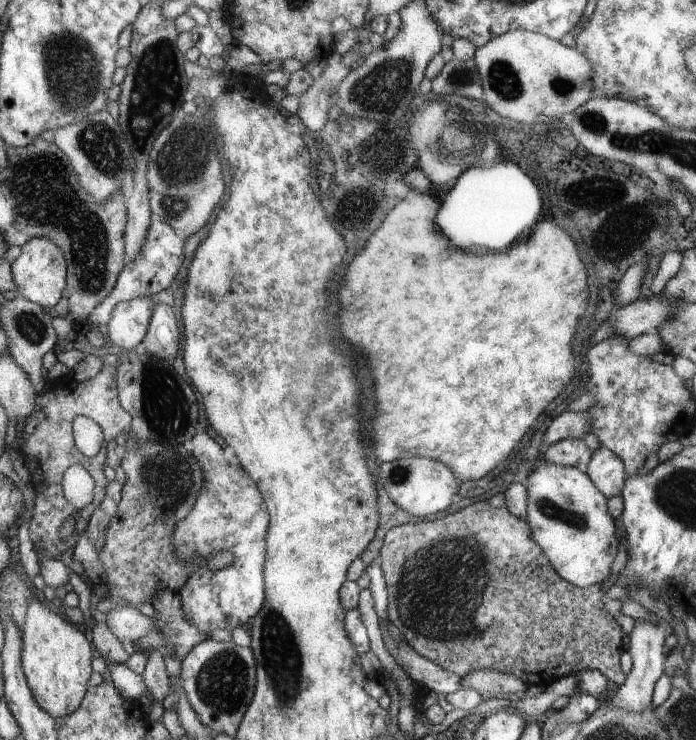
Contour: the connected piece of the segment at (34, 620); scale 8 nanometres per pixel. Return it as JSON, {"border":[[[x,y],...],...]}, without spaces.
{"border":[[[38,601],[27,606],[21,629],[24,645],[21,664],[34,700],[54,718],[70,716],[81,707],[86,696],[88,678],[92,676],[92,644],[68,618]]]}

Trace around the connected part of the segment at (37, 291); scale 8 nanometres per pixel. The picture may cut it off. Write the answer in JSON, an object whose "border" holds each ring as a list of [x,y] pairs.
{"border":[[[48,238],[30,239],[21,247],[20,255],[11,262],[17,296],[44,308],[58,308],[58,304],[66,300],[66,292],[69,292],[69,263],[66,254]]]}

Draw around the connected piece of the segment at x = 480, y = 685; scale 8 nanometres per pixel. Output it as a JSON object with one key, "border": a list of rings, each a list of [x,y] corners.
{"border":[[[476,670],[462,677],[462,688],[476,690],[484,698],[521,697],[528,687],[517,676],[491,670]]]}

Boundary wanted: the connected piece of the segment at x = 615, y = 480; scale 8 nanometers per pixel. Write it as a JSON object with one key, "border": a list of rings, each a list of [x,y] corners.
{"border":[[[604,447],[594,451],[589,467],[584,469],[606,496],[618,496],[624,488],[627,474],[624,463],[615,454]]]}

